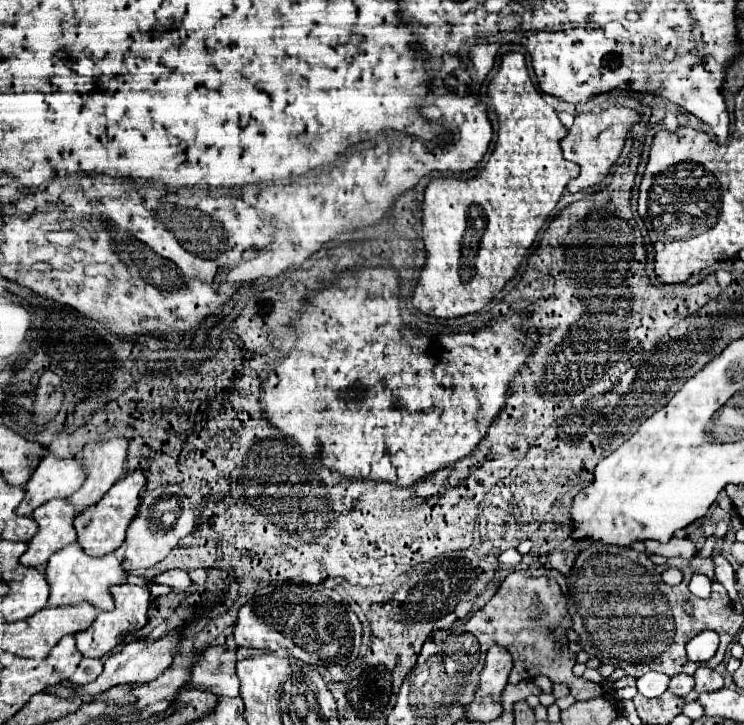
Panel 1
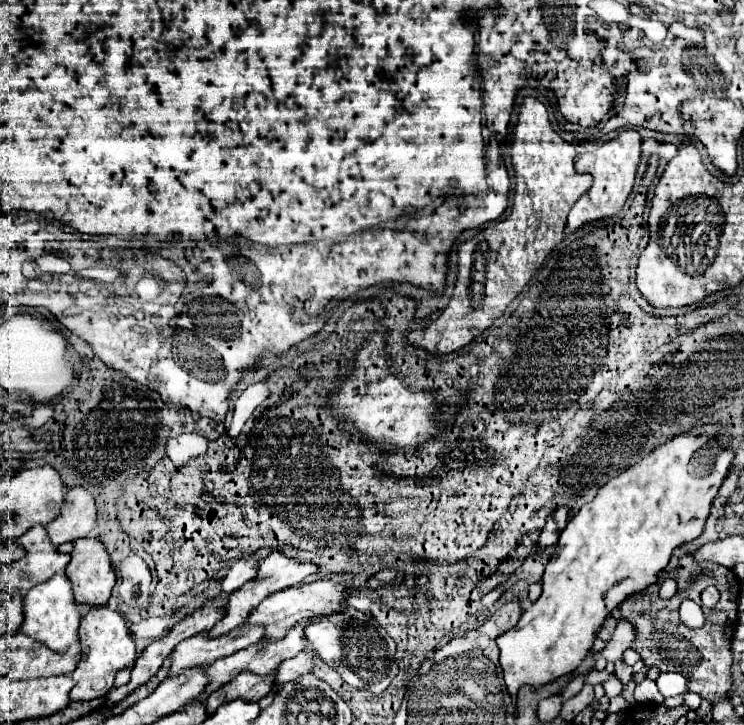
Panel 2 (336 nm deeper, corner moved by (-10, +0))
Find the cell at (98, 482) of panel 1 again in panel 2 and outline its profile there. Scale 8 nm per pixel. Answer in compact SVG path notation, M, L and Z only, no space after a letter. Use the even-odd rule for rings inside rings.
M70 487L66 491L64 507L60 515L46 525L46 531L54 545L86 537L96 527L96 501L84 487Z

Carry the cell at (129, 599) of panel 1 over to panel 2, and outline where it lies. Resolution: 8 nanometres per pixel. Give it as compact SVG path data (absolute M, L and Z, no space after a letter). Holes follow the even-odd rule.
M96 605L88 611L88 615L80 623L80 645L82 645L82 659L72 673L76 687L70 691L72 701L92 701L104 697L106 691L114 685L114 675L126 667L134 667L136 661L136 645L132 633L128 629L126 617L110 609L108 605Z

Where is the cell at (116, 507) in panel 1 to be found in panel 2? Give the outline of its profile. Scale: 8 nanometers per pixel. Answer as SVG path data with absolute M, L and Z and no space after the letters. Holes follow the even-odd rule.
M76 539L70 543L64 543L58 547L62 553L70 553L72 559L66 567L66 575L72 579L74 583L74 595L78 599L78 603L88 603L88 605L104 605L110 599L110 591L116 583L116 573L114 573L114 565L110 561L110 555L104 547L104 543L100 543L100 539Z

